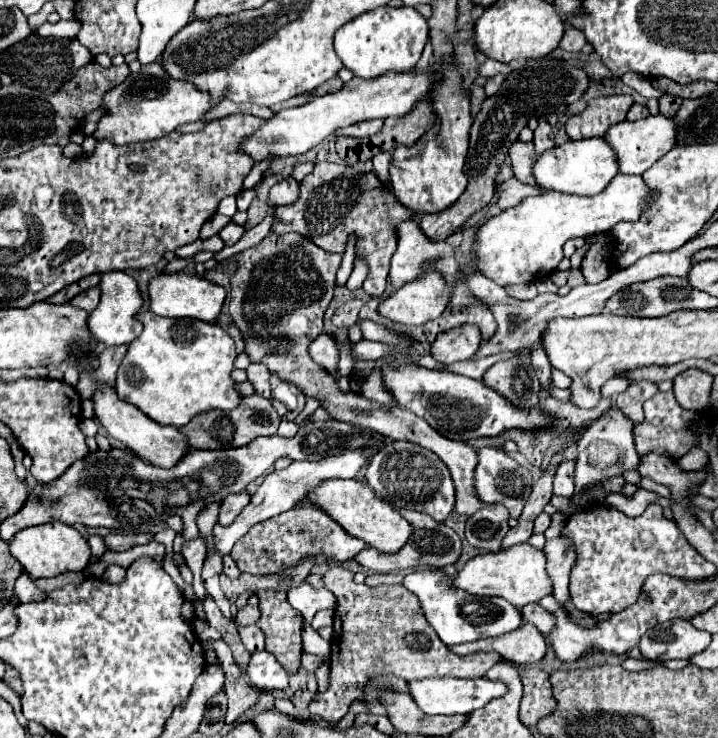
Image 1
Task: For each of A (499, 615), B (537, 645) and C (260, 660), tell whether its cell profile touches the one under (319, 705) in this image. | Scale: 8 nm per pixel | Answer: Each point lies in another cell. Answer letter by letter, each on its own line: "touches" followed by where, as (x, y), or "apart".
A: touches (424, 617)
B: touches (475, 652)
C: apart

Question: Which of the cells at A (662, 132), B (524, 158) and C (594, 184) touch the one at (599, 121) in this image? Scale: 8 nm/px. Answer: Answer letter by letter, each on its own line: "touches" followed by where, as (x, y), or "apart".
A: touches (613, 125)
B: apart
C: touches (585, 138)

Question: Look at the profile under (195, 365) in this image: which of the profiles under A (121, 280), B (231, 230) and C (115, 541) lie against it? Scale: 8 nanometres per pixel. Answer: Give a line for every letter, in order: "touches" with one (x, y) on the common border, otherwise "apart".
A: touches (142, 326)
B: apart
C: apart

